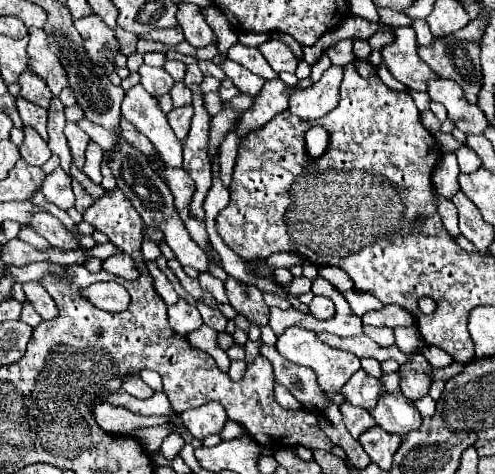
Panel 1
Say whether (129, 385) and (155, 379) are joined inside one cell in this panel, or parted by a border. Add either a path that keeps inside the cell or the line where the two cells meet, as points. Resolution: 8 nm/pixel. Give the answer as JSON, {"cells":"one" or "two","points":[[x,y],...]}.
{"cells":"two","points":[[138,373],[139,377],[141,377],[141,379],[147,385],[149,385],[149,387],[156,391]]}

